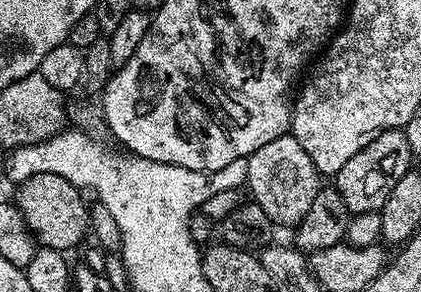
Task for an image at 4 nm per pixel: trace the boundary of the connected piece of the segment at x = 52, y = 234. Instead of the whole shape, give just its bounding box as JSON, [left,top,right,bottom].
[16,173,90,253]

